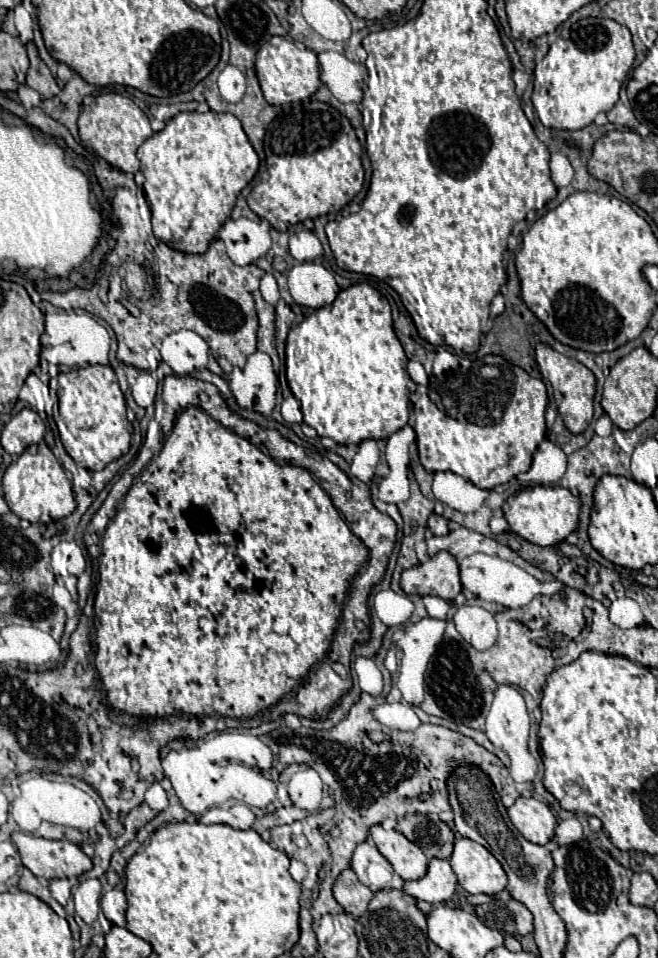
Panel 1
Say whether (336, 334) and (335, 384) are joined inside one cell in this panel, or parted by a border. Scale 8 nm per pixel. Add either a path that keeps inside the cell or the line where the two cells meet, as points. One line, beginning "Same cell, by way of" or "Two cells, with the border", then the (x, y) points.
Same cell, by way of (335, 359)

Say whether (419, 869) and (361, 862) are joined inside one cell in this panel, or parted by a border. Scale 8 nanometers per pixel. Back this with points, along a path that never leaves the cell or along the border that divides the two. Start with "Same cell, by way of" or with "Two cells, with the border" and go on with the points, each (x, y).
Two cells, with the border (368, 837), (372, 838), (378, 851), (390, 862), (394, 871), (405, 882)

